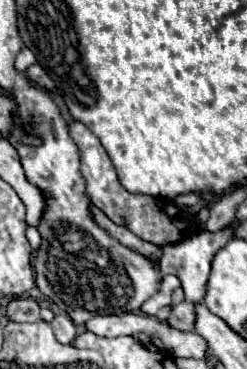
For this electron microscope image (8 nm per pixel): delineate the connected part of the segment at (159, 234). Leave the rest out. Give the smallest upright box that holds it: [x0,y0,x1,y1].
[68,120,202,246]

